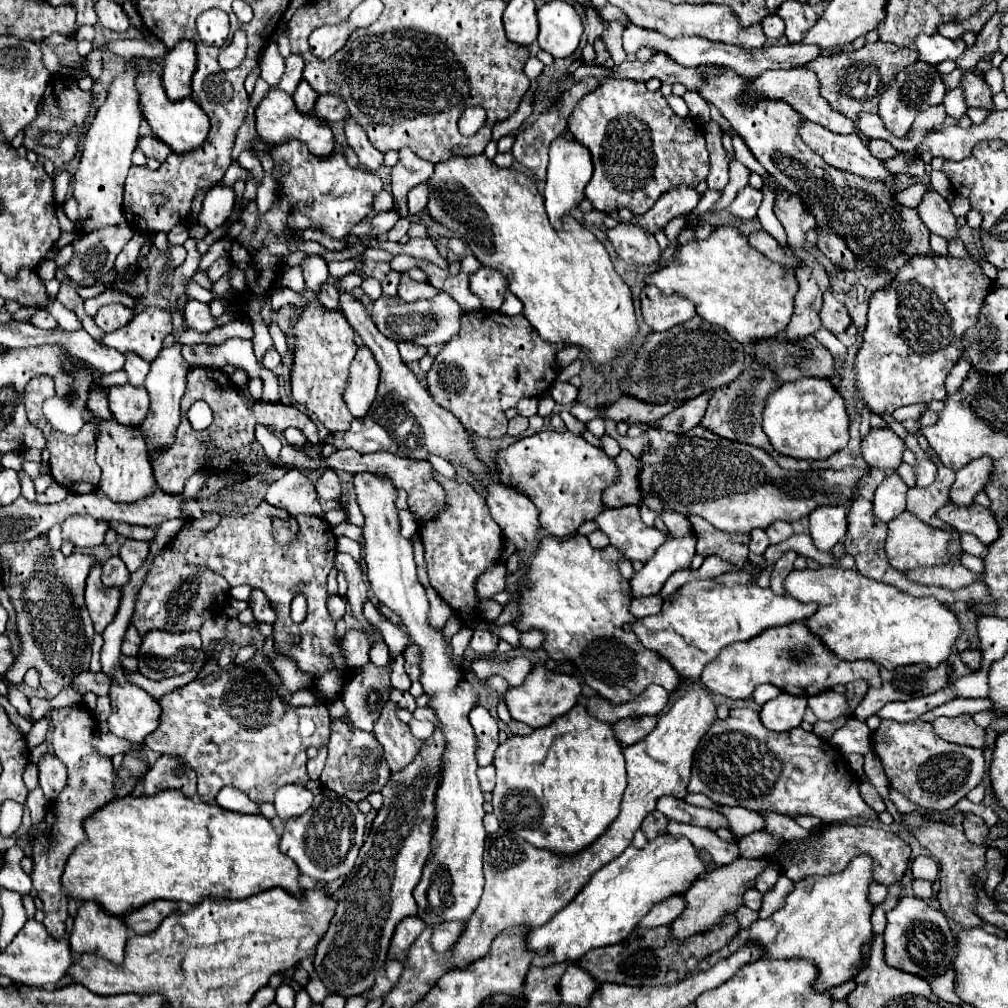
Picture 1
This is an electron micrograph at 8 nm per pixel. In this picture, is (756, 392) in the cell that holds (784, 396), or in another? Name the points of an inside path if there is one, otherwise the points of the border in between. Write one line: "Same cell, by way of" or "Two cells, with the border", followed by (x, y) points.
Two cells, with the border (773, 450), (769, 438), (762, 428), (763, 411), (767, 397), (776, 388), (779, 388), (781, 383)

